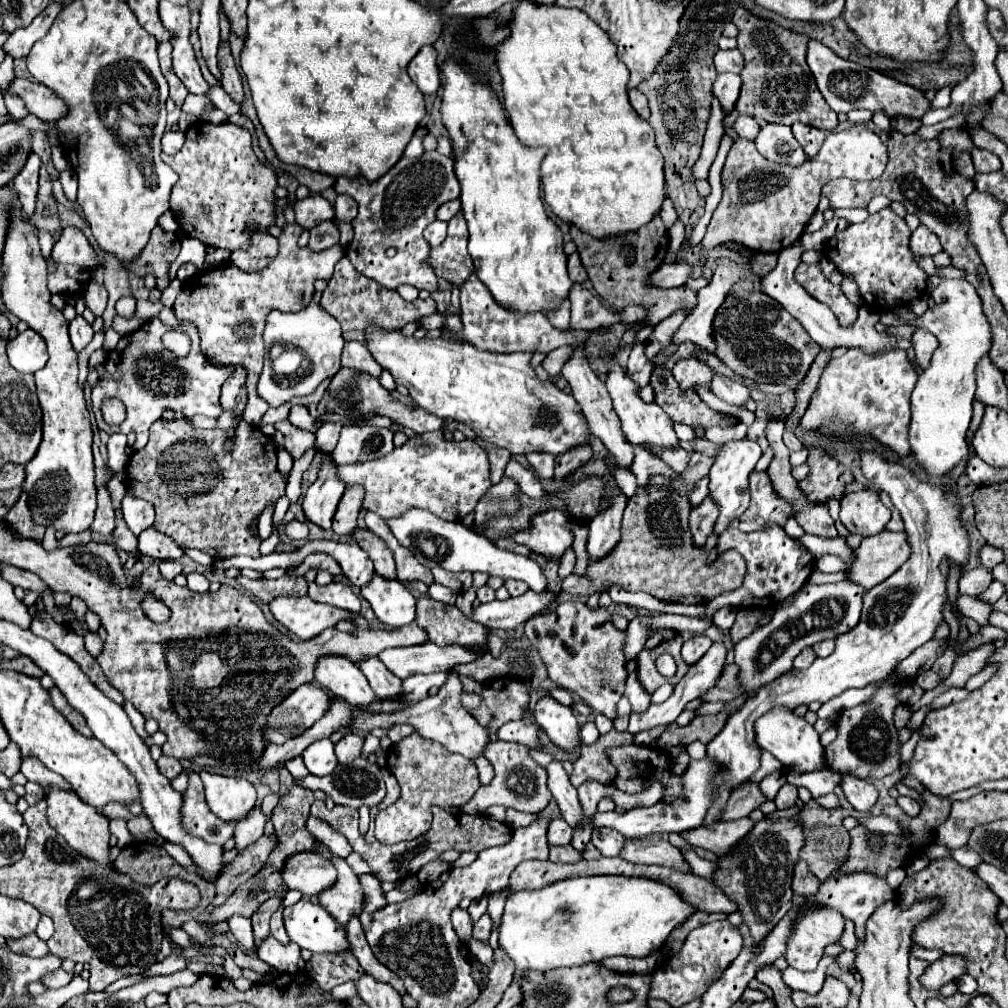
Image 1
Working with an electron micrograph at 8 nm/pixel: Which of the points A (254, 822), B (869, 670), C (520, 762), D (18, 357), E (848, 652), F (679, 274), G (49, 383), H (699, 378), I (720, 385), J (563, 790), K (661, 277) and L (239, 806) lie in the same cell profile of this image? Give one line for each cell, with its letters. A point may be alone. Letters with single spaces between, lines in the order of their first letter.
A
B E
C
D
F K
G
H
I
J
L

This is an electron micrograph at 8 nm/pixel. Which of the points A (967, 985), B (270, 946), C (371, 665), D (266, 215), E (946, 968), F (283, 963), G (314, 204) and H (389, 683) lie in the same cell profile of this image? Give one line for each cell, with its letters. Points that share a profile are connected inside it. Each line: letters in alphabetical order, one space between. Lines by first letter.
A
B F
C H
D
E
G

